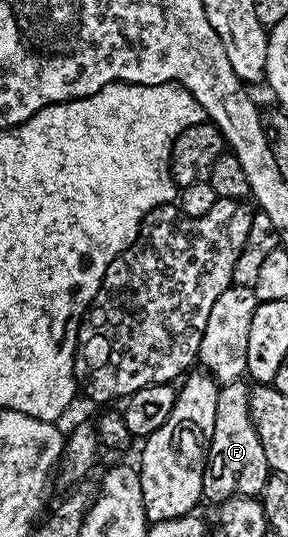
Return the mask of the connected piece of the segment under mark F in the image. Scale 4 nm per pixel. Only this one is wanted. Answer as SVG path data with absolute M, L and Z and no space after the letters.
M242 380L231 384L223 384L218 389L216 398L216 426L212 426L210 449L206 452L206 469L202 479L202 494L208 501L221 502L231 500L234 496L257 497L264 490L264 486L271 476L270 463L264 454L264 446L260 446L260 434L256 434L256 426L250 417L248 394L250 388Z

